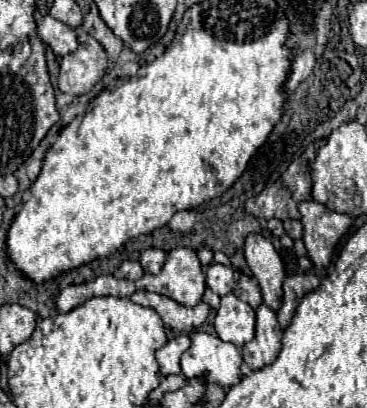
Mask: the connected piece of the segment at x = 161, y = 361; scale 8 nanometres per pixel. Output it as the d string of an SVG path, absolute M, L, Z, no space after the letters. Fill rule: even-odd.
M176 335L162 349L158 349L156 359L158 359L158 365L160 365L160 373L162 375L180 373L180 355L188 347L190 347L190 337L188 335Z

